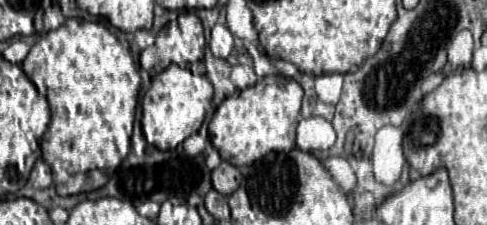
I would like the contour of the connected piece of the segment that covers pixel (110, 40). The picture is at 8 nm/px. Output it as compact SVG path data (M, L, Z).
M66 19L62 27L36 41L22 69L36 87L46 87L52 117L40 149L52 169L58 195L100 189L110 179L100 177L100 171L118 169L131 148L141 77L130 51L102 23Z

